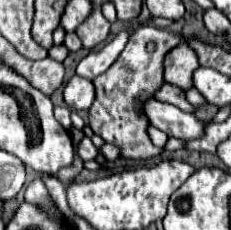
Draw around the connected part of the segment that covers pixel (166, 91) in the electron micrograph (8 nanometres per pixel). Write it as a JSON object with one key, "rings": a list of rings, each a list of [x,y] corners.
{"rings":[[[163,83],[163,85],[161,85],[161,89],[157,89],[153,97],[155,97],[155,99],[159,99],[159,101],[165,101],[165,103],[171,103],[171,105],[179,107],[181,111],[187,111],[187,113],[191,113],[191,111],[193,111],[193,105],[189,105],[189,103],[187,103],[187,99],[183,97],[183,91],[181,91],[179,87],[175,87],[175,85]]]}

